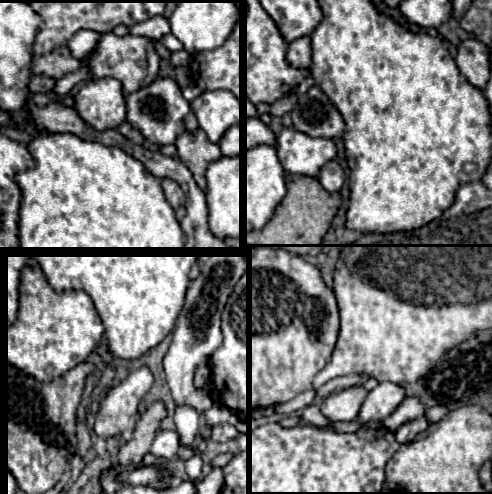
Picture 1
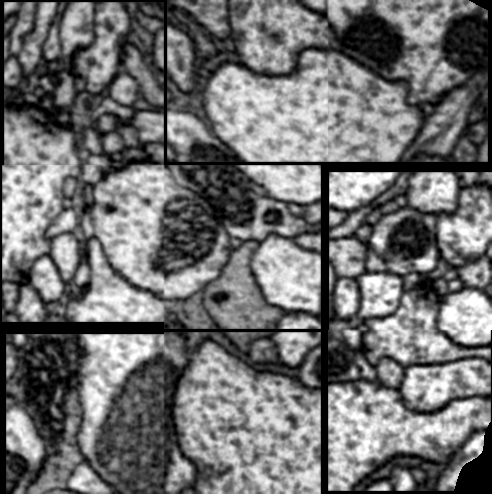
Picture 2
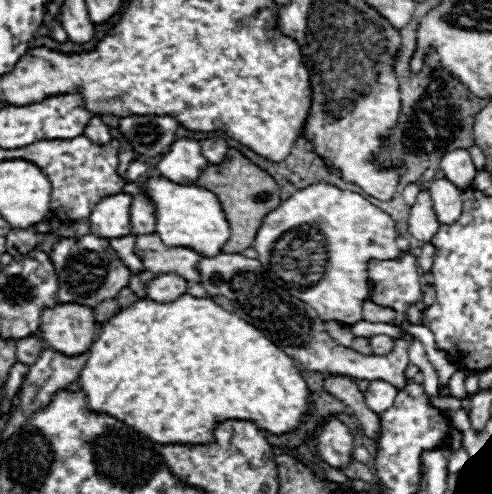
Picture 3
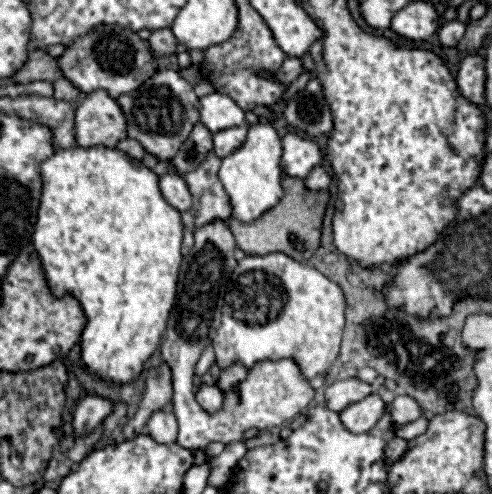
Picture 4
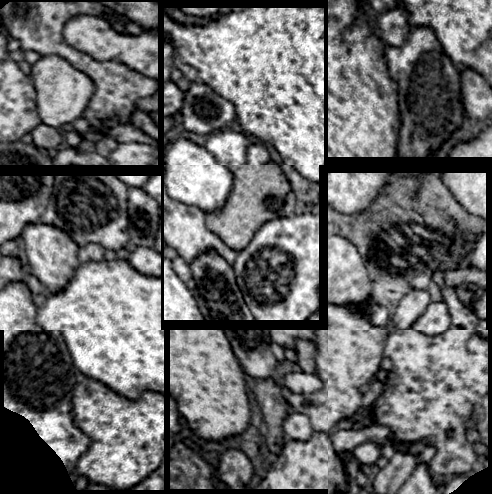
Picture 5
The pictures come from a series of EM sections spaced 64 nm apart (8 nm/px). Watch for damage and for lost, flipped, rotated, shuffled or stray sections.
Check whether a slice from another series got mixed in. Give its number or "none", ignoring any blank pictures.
none

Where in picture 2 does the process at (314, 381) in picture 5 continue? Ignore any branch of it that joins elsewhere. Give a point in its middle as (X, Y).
(110, 142)

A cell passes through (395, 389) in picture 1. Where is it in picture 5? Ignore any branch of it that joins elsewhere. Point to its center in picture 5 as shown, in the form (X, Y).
(432, 326)

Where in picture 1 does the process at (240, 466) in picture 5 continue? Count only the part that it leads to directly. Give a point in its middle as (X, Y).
(118, 412)

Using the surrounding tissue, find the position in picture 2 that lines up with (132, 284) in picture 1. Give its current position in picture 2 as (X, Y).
(279, 122)

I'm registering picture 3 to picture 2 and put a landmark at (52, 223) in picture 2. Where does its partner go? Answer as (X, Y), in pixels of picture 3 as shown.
(442, 252)

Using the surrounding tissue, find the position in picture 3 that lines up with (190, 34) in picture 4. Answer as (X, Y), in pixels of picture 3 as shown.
(28, 215)

